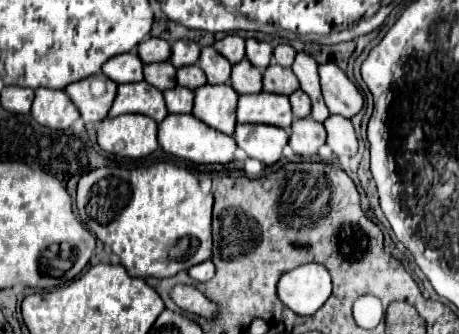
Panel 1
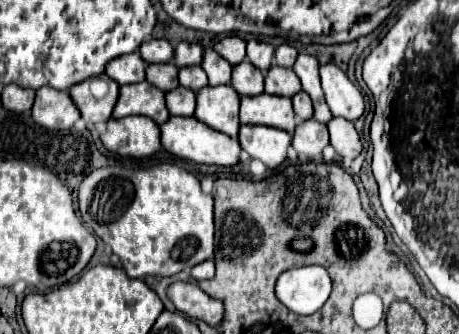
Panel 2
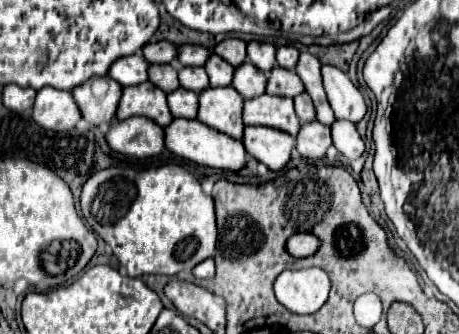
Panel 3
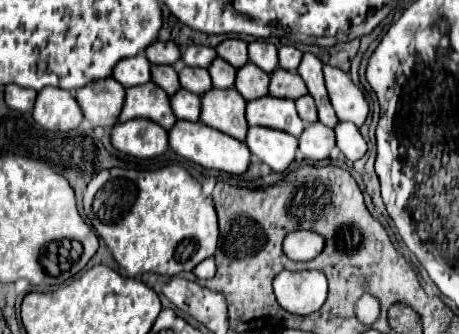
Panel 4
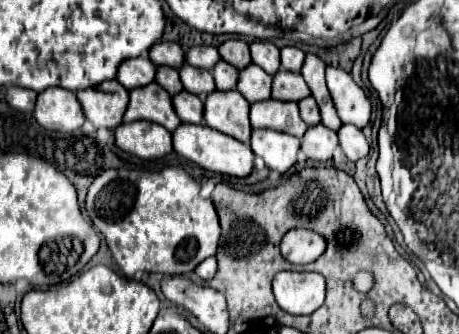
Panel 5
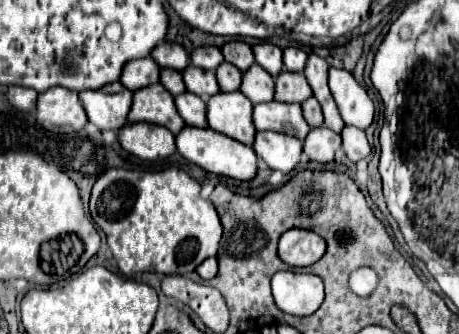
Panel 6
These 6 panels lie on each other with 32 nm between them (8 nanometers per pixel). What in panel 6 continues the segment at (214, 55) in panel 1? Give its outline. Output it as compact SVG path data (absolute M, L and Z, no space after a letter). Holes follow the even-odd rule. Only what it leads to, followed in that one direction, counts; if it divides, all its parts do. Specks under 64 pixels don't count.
M224 62L218 70L216 70L218 78L220 78L220 88L222 92L236 92L240 90L240 82L242 82L242 72L234 66Z

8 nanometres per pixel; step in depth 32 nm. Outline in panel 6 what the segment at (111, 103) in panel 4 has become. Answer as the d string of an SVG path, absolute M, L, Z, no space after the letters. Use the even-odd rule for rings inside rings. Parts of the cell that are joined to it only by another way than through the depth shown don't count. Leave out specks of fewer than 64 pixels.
M120 82L100 92L80 92L80 100L88 112L88 120L100 130L120 130L132 106L132 94Z

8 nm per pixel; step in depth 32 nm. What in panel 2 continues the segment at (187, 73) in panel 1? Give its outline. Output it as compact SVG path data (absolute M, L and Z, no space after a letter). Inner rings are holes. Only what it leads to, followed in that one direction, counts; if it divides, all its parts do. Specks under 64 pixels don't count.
M202 66L180 68L178 80L180 80L180 86L184 86L188 90L194 90L194 92L198 92L204 86L208 86L208 78L206 78L206 72L202 70Z

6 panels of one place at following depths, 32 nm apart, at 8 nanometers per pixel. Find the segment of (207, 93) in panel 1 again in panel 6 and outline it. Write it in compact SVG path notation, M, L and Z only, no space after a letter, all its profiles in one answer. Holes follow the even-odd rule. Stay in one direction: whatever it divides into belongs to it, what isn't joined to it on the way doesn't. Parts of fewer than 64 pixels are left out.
M220 92L208 100L208 124L220 134L252 146L256 136L252 110L254 104L242 92Z

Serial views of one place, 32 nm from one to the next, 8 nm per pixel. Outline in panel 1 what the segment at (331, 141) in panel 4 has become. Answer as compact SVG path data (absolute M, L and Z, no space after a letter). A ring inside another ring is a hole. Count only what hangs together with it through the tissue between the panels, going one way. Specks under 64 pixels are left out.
M312 118L296 120L296 124L292 124L290 148L304 160L318 160L318 148L324 144L326 144L324 124Z

